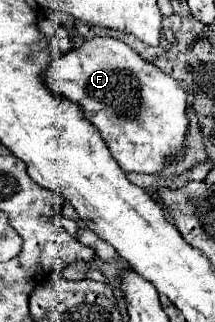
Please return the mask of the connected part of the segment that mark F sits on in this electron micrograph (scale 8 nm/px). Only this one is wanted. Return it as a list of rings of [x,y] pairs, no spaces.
[[[92,37],[86,39],[80,47],[72,47],[68,53],[62,53],[58,57],[54,57],[54,63],[50,63],[50,67],[46,69],[46,85],[60,97],[60,99],[68,99],[72,103],[76,103],[82,111],[84,117],[100,131],[100,137],[106,141],[108,147],[112,147],[112,157],[116,159],[116,163],[122,167],[122,171],[134,171],[134,173],[156,173],[164,167],[164,159],[168,155],[176,155],[182,147],[182,143],[186,141],[186,131],[188,131],[188,119],[186,119],[186,93],[184,89],[178,85],[178,81],[174,81],[170,75],[162,73],[158,67],[154,67],[152,63],[144,61],[134,49],[130,49],[124,41],[114,39],[114,37]]]

